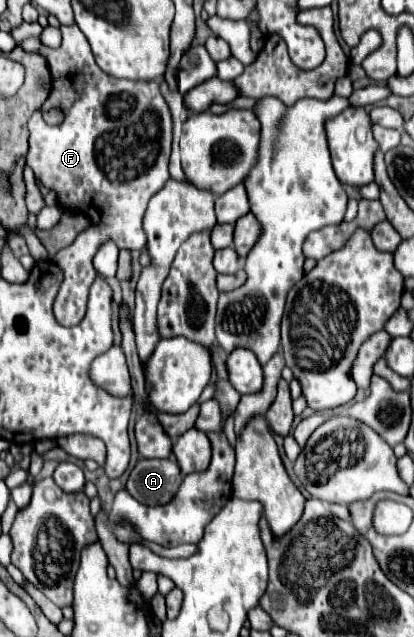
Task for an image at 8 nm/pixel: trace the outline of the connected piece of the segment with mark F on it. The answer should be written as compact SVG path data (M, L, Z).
M61 25L63 43L57 49L43 47L37 37L31 37L21 43L25 51L41 53L47 59L53 85L43 109L61 107L65 111L65 119L61 125L47 125L41 119L41 109L37 109L27 127L29 127L29 151L25 155L25 163L33 169L35 179L39 185L57 193L57 201L63 211L83 213L89 219L89 227L83 229L73 245L61 249L51 261L61 267L63 283L55 299L55 319L63 327L77 325L87 309L89 287L95 280L97 272L93 267L93 257L105 241L113 241L123 249L145 249L145 233L143 233L143 215L147 209L149 199L157 193L165 181L169 179L169 155L171 155L171 139L173 139L173 119L171 111L159 91L157 81L131 81L131 79L117 79L101 71L93 59L89 41L77 29L77 25L65 27Z

